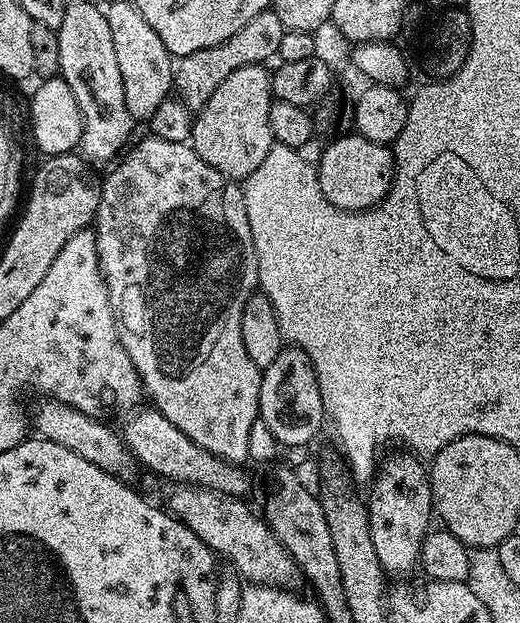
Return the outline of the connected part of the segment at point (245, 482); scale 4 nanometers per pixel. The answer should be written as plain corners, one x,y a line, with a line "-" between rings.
153,406
135,407
125,413
126,421
120,427
122,441
126,443
130,453
139,465
143,464
150,472
163,476
166,480
174,480
175,485
193,484
196,488
216,490
220,494
228,494
239,498
245,497
250,488
250,480
246,477
246,468
235,466
226,460
216,458
216,454
208,454
184,430
176,430
164,414
160,414

